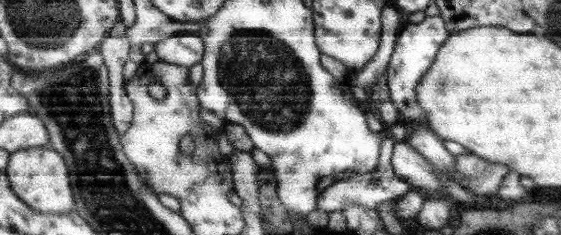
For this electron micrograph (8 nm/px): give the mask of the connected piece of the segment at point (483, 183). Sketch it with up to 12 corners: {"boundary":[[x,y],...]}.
{"boundary":[[472,152],[455,156],[461,185],[494,197],[511,169]]}

